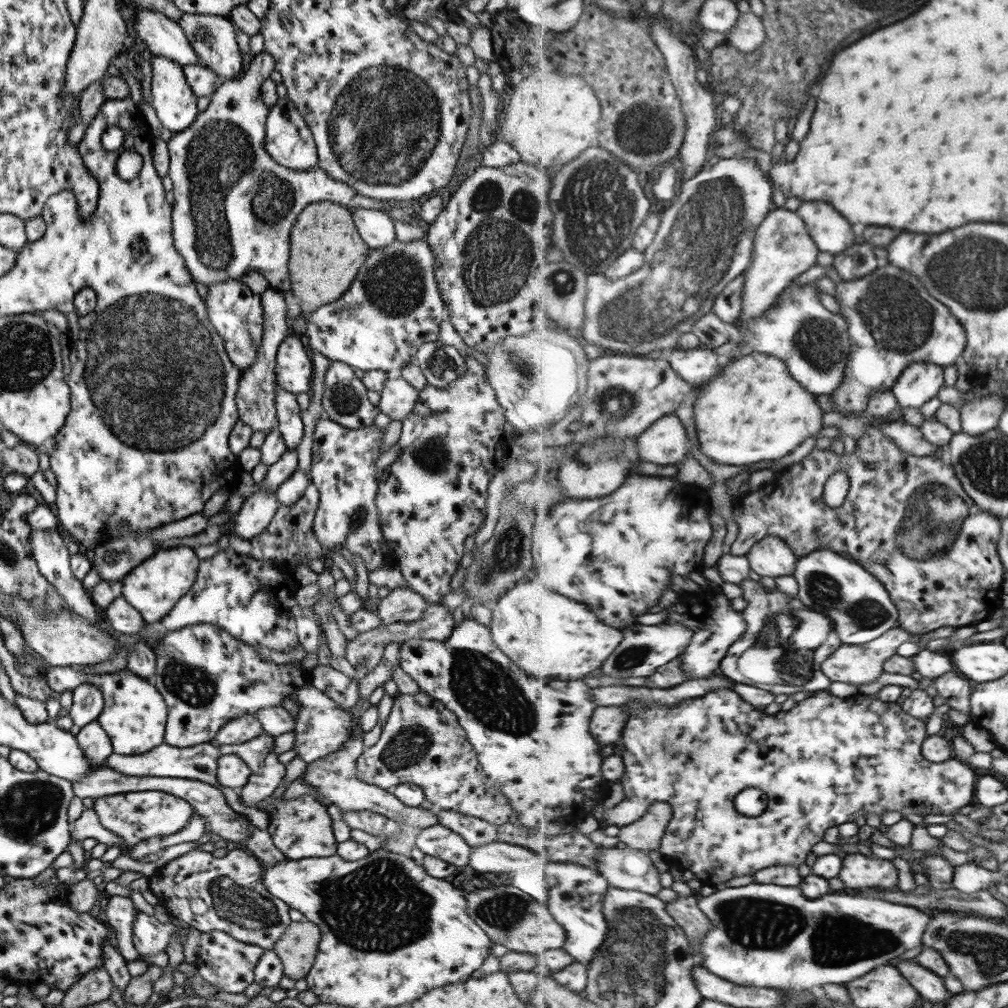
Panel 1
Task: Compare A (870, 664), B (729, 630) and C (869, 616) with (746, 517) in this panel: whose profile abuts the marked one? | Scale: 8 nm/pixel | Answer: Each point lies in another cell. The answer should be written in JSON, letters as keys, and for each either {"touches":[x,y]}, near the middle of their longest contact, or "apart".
{"A":{"touches":[909,631]},"B":"apart","C":{"touches":[867,571]}}

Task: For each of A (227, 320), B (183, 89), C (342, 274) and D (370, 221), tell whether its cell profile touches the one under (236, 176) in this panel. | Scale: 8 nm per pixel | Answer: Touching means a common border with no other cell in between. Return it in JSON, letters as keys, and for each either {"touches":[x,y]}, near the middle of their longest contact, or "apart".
{"A":{"touches":[222,280]},"B":{"touches":[187,126]},"C":{"touches":[292,225]},"D":{"touches":[365,208]}}

